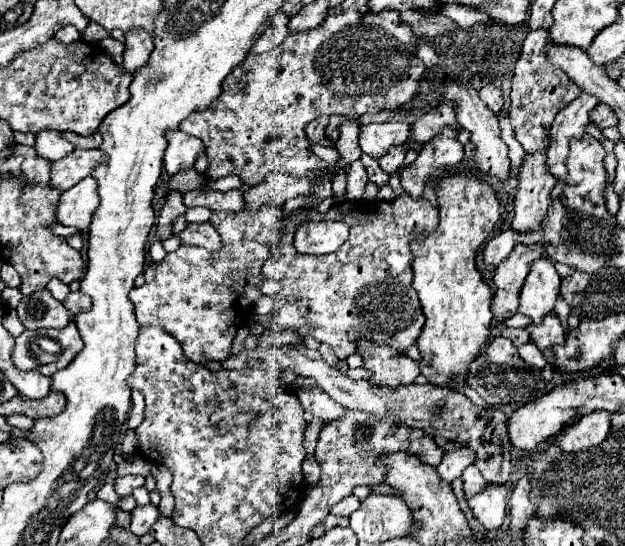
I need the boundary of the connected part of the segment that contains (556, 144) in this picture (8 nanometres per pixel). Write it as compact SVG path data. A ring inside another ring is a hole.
M582 93L580 97L576 97L570 105L566 105L554 119L552 127L550 127L550 147L548 147L548 167L552 171L552 175L556 177L556 181L564 181L568 177L564 159L568 155L568 143L572 137L582 137L584 135L584 127L590 123L588 115L590 111L598 105L600 101L596 99L596 95L588 95Z

